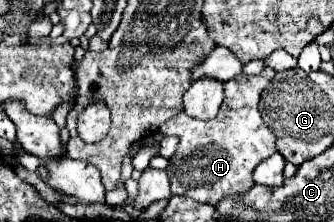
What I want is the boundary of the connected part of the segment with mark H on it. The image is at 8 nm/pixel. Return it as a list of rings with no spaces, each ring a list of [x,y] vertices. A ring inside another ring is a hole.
[[[265,67],[259,75],[237,75],[225,83],[225,101],[213,119],[193,119],[185,111],[177,113],[161,133],[177,135],[179,145],[175,155],[169,159],[167,175],[171,175],[171,193],[185,195],[197,203],[217,205],[225,195],[247,191],[255,185],[253,169],[271,157],[275,149],[275,135],[263,123],[259,113],[259,99],[263,89],[273,79],[273,69]]]

